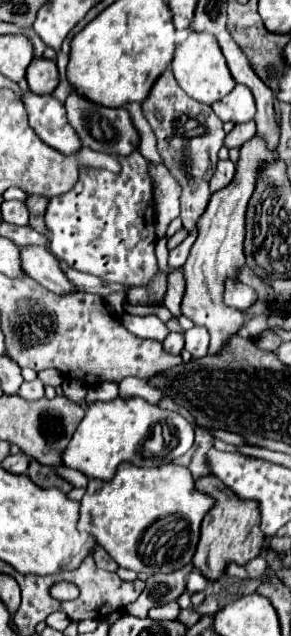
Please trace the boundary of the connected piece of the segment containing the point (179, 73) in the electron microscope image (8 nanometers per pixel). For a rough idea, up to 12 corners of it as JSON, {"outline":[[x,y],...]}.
{"outline":[[189,33],[171,67],[205,105],[237,85],[215,37]]}

